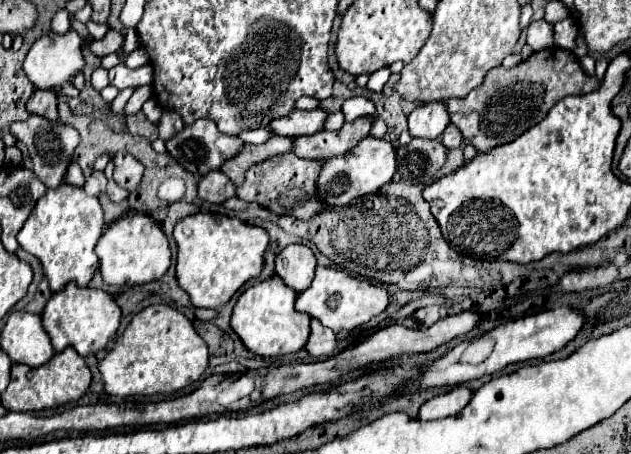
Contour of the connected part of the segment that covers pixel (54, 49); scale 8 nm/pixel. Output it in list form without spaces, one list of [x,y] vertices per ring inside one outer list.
[[[73,29],[67,35],[57,35],[53,31],[49,35],[43,35],[31,47],[23,63],[23,71],[35,89],[55,89],[55,87],[71,85],[73,77],[81,73],[83,67],[85,67],[85,59],[81,55],[81,37]]]

